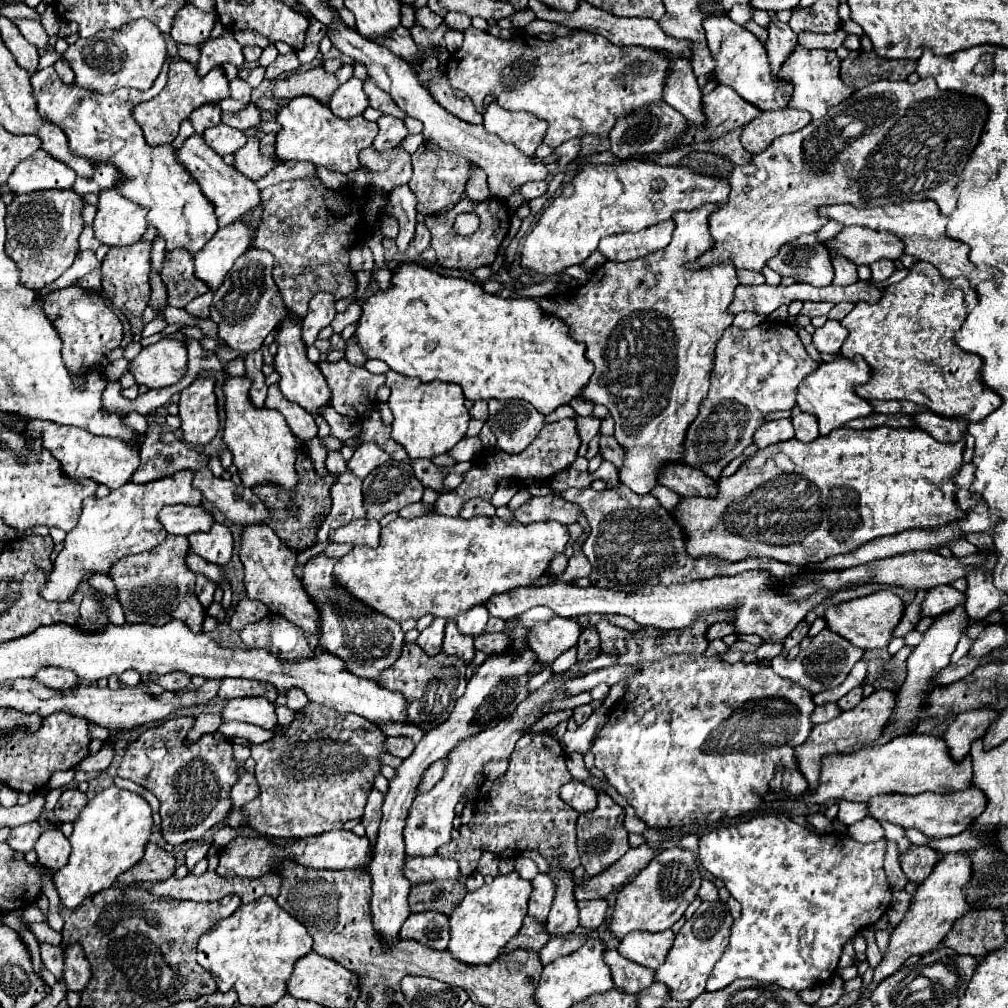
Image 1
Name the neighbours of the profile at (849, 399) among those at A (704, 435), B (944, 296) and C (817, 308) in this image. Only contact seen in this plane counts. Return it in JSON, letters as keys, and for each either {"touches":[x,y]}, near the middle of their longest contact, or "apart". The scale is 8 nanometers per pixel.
{"A":{"touches":[804,379]},"B":{"touches":[869,376]},"C":"apart"}

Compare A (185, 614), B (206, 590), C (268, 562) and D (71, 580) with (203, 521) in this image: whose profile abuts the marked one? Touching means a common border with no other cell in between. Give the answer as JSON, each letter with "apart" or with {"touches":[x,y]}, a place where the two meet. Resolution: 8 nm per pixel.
{"A":{"touches":[177,535]},"B":"apart","C":"apart","D":{"touches":[168,505]}}

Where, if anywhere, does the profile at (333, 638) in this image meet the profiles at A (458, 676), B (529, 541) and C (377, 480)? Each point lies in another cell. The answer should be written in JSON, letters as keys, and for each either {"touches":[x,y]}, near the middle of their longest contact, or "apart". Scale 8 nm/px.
{"A":{"touches":[392,663]},"B":{"touches":[358,599]},"C":"apart"}

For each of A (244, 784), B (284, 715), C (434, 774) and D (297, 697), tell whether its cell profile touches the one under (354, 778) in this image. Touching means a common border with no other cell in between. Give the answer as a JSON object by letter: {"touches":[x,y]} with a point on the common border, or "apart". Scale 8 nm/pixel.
{"A":{"touches":[258,790]},"B":{"touches":[289,724]},"C":"apart","D":{"touches":[302,707]}}

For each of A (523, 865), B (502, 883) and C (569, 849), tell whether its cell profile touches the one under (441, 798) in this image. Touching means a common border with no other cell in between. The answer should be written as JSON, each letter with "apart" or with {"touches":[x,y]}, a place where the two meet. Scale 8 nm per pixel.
{"A":"apart","B":"apart","C":{"touches":[516,743]}}

